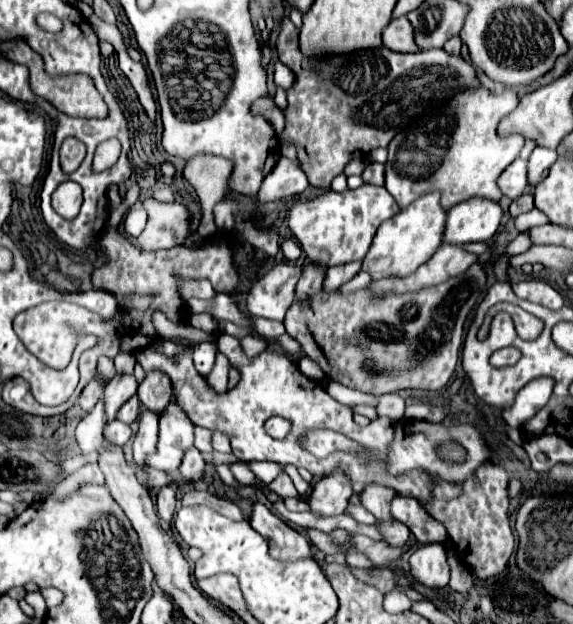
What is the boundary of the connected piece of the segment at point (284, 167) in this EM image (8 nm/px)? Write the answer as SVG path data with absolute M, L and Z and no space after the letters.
M280 157L276 167L262 181L262 187L258 191L258 199L262 203L266 203L272 199L304 193L306 187L308 187L308 181L298 167L298 161L290 161L286 157Z

